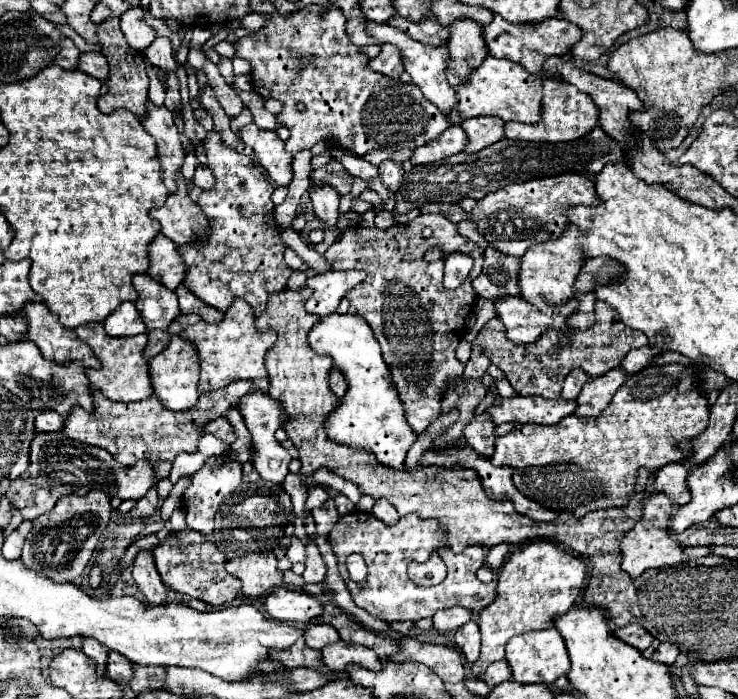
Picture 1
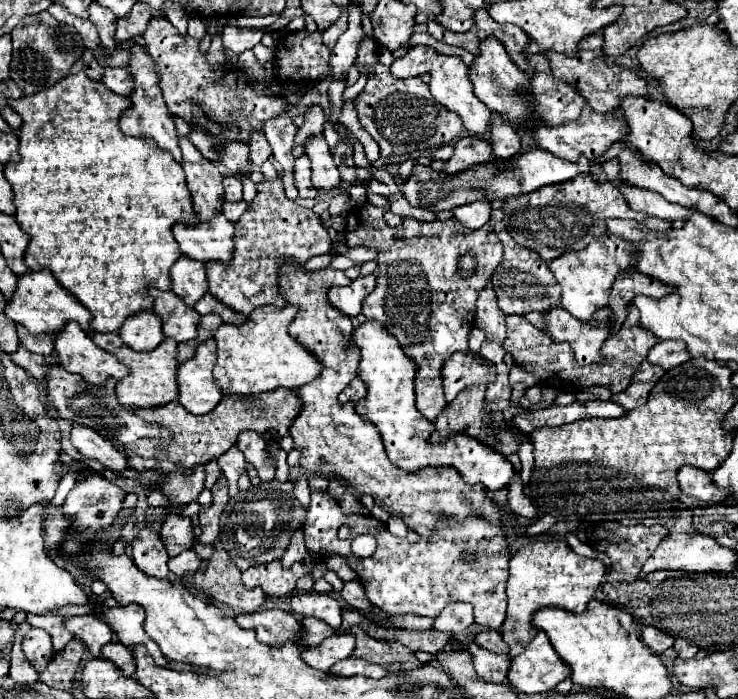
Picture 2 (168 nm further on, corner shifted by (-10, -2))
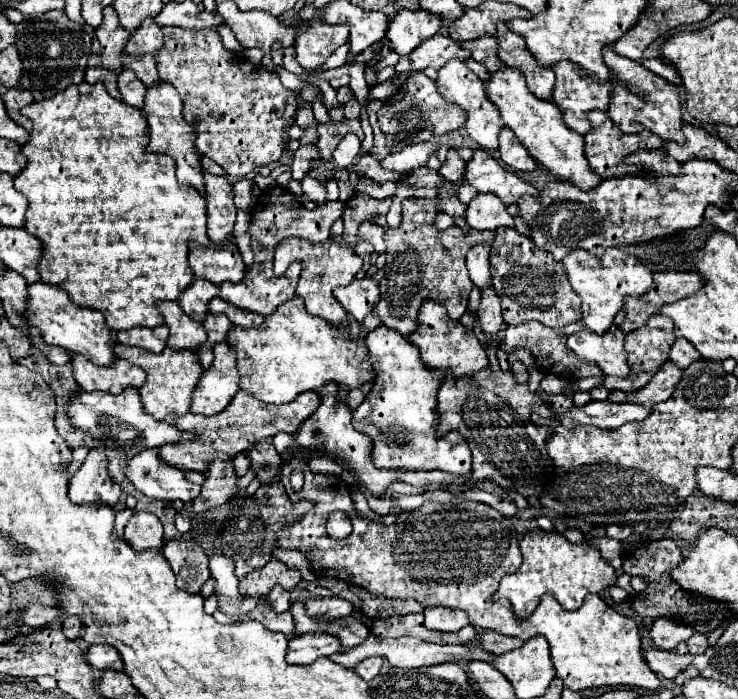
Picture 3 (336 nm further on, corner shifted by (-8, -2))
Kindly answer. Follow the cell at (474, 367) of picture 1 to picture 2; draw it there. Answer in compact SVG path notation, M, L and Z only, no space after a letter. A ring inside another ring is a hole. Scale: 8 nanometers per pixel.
M488 279L486 287L482 289L478 301L476 301L476 327L480 327L486 335L496 337L496 341L504 341L506 325L504 325L504 313L498 307L496 293L492 289L492 281Z

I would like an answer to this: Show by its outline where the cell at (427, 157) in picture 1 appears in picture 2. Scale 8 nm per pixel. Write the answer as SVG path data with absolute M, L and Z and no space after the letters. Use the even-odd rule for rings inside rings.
M462 137L456 143L454 157L444 163L444 171L462 173L462 171L468 171L476 165L490 163L490 161L496 161L496 157L492 155L492 147L488 141L476 139L476 137Z

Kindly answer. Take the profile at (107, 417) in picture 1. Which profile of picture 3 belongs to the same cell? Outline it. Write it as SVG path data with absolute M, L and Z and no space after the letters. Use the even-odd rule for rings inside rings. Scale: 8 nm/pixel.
M238 391L234 395L234 399L230 401L230 405L212 417L200 417L194 413L186 413L182 417L170 415L168 423L176 425L182 431L190 431L194 435L194 439L174 443L172 447L168 447L168 445L160 447L158 455L162 457L162 461L166 465L178 467L182 471L206 473L206 467L212 461L216 461L216 459L228 461L228 459L236 457L238 453L248 451L256 441L262 441L266 437L274 437L280 431L296 433L298 425L312 415L312 411L318 407L318 403L320 403L320 397L316 391L306 391L306 393L298 395L294 401L284 403L284 405L266 405L260 399L248 395L246 391Z

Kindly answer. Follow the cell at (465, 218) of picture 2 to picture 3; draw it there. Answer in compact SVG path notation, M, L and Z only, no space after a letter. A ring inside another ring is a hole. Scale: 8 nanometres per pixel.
M476 195L468 205L466 205L466 223L472 229L484 231L490 229L494 231L496 227L514 227L512 217L506 211L506 205L502 205L502 201L496 195Z

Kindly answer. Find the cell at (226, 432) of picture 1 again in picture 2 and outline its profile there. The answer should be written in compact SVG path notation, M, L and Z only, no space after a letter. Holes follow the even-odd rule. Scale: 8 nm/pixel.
M244 431L238 437L236 447L244 453L246 461L252 463L258 471L260 481L272 481L276 467L272 467L272 457L268 455L268 443L254 431Z

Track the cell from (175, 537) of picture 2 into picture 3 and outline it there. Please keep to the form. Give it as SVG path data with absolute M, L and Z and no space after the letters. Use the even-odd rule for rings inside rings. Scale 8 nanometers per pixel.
M166 543L162 547L166 561L170 563L178 587L190 593L200 593L202 583L210 577L208 555L198 543Z

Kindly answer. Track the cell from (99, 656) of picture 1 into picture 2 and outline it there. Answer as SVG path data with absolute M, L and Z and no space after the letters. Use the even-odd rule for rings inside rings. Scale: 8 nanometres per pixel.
M84 615L84 617L70 617L64 619L64 627L76 637L80 639L92 655L100 657L100 651L106 643L112 641L112 631L106 623L102 623L100 619L96 619L94 615Z

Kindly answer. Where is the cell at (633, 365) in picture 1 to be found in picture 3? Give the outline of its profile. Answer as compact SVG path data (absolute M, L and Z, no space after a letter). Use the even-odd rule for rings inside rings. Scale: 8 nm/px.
M676 339L676 343L670 349L670 361L680 369L684 369L690 363L694 363L694 359L700 359L698 351L694 351L694 347L686 343L686 339Z

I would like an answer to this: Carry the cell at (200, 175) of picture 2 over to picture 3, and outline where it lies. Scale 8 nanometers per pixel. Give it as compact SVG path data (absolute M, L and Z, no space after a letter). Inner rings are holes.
M204 173L206 183L206 215L208 215L208 237L216 243L232 235L236 221L236 207L232 201L232 183L226 177Z

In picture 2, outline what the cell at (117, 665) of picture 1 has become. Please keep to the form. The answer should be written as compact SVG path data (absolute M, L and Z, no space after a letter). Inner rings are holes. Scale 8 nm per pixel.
M116 639L112 643L108 643L108 647L102 647L102 657L112 661L124 675L134 675L134 657L128 651L128 647L120 647L120 643L116 643Z

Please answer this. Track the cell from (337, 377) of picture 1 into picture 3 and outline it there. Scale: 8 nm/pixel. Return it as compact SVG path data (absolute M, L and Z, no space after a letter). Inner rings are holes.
M364 383L362 387L356 387L356 389L352 389L350 393L348 393L348 397L346 397L346 403L348 403L348 407L354 411L362 401L364 401L364 397L368 395L368 391L372 389L372 383Z

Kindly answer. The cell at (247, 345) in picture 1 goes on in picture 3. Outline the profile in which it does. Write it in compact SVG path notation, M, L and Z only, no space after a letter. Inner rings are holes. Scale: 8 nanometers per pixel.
M294 297L282 303L272 315L264 317L260 327L232 325L226 343L236 351L236 367L240 373L240 389L258 397L260 401L282 405L290 403L304 391L318 391L324 383L334 381L350 389L360 387L374 379L366 355L366 329L360 333L360 341L352 341L348 321L342 327L334 327L324 319L312 317L304 309L304 301Z

